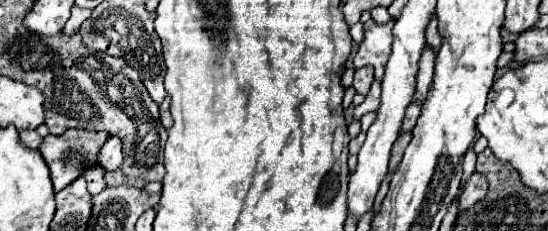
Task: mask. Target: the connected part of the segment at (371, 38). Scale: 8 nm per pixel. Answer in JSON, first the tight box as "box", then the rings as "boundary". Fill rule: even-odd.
{"box":[353,19,394,81],"boundary":[[[394,19],[384,25],[374,25],[374,21],[364,23],[364,43],[358,47],[353,57],[355,69],[370,65],[376,71],[376,81],[382,81],[382,71],[386,69],[386,59],[390,57],[390,43]]]}

